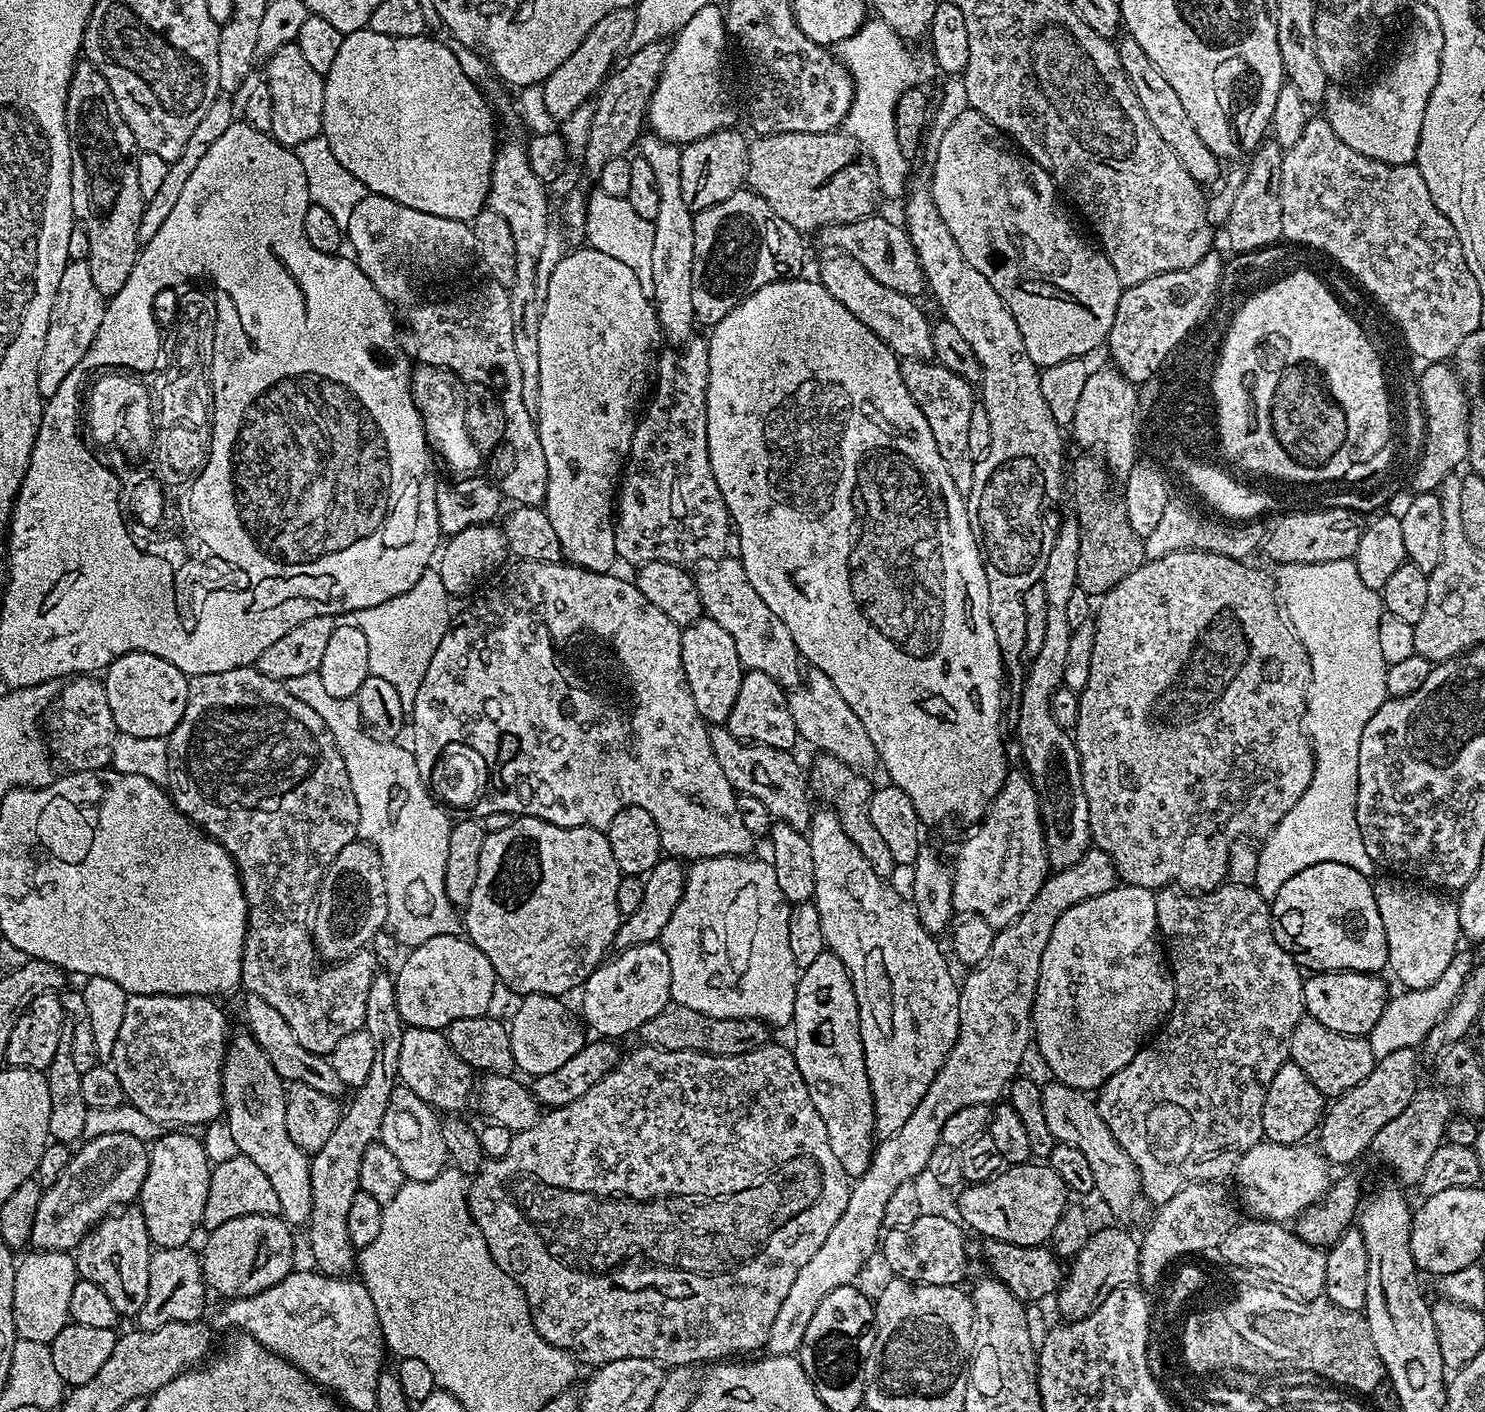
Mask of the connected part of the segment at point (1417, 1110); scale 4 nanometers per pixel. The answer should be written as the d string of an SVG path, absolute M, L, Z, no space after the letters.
M1436 1086L1431 1087L1417 1087L1416 1093L1410 1098L1410 1106L1406 1106L1406 1110L1398 1114L1398 1118L1386 1122L1386 1126L1382 1126L1382 1130L1378 1130L1372 1140L1374 1152L1380 1155L1381 1162L1401 1180L1401 1185L1419 1185L1430 1158L1434 1158L1434 1150L1445 1143L1444 1128L1454 1109L1447 1091Z

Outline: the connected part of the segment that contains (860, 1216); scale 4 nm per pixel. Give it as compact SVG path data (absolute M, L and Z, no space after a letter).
M1089 847L1087 854L1078 862L1051 873L1021 916L1007 928L997 931L987 960L975 965L969 971L972 973L959 985L958 1038L954 1042L946 1062L938 1070L934 1082L930 1082L930 1090L926 1090L922 1102L918 1102L914 1114L910 1114L910 1118L906 1118L902 1130L898 1130L898 1134L881 1139L875 1145L872 1161L866 1174L862 1174L851 1185L846 1210L842 1210L842 1218L838 1218L838 1222L834 1222L834 1230L830 1230L826 1242L822 1242L822 1246L818 1246L814 1258L810 1258L810 1262L806 1262L806 1266L802 1266L802 1270L798 1270L798 1278L794 1278L794 1286L790 1286L786 1298L782 1301L782 1307L778 1310L778 1318L774 1318L774 1326L770 1326L766 1348L771 1355L791 1356L799 1353L802 1338L806 1338L806 1326L810 1326L810 1318L814 1318L814 1310L818 1310L822 1298L826 1298L826 1294L830 1294L830 1290L834 1290L838 1286L853 1283L857 1279L855 1276L863 1270L864 1263L875 1252L877 1255L878 1245L882 1240L882 1225L887 1202L893 1197L894 1190L897 1190L902 1183L910 1183L919 1178L918 1176L923 1177L927 1173L930 1154L934 1154L936 1147L941 1144L940 1135L946 1122L963 1107L975 1104L992 1106L1005 1095L1008 1085L1016 1079L1021 1071L1020 1063L1023 1062L1024 1055L1028 1052L1028 1044L1030 1048L1034 1040L1032 1003L1036 997L1036 987L1040 977L1042 950L1046 950L1046 942L1050 942L1050 934L1054 930L1058 918L1062 914L1066 914L1066 910L1070 906L1088 901L1092 897L1097 897L1098 894L1108 893L1109 890L1117 887L1117 884L1116 867L1109 855L1101 848Z

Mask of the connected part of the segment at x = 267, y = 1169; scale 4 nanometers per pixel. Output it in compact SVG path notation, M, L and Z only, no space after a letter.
M241 1034L241 1036L233 1035L231 1037L228 1051L224 1054L222 1086L224 1087L222 1116L228 1121L240 1155L250 1158L250 1162L254 1162L254 1166L258 1166L258 1170L262 1170L262 1174L266 1174L266 1178L270 1178L270 1183L278 1194L279 1215L292 1226L307 1225L312 1209L310 1156L298 1146L294 1146L294 1141L290 1138L290 1130L286 1130L286 1106L288 1102L285 1081L281 1080L280 1075L274 1070L274 1066L270 1066L270 1058L266 1058L266 1054L260 1049L253 1036Z

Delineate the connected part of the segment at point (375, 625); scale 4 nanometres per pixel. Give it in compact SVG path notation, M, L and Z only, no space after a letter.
M430 566L422 578L410 586L410 590L378 606L354 613L354 623L366 634L371 675L386 678L386 682L394 686L398 698L402 698L402 706L406 710L414 706L418 686L422 686L422 678L426 678L426 669L430 667L430 658L434 658L438 642L442 642L453 623L454 616L448 613L448 603L450 597L446 586L442 586L440 573Z

